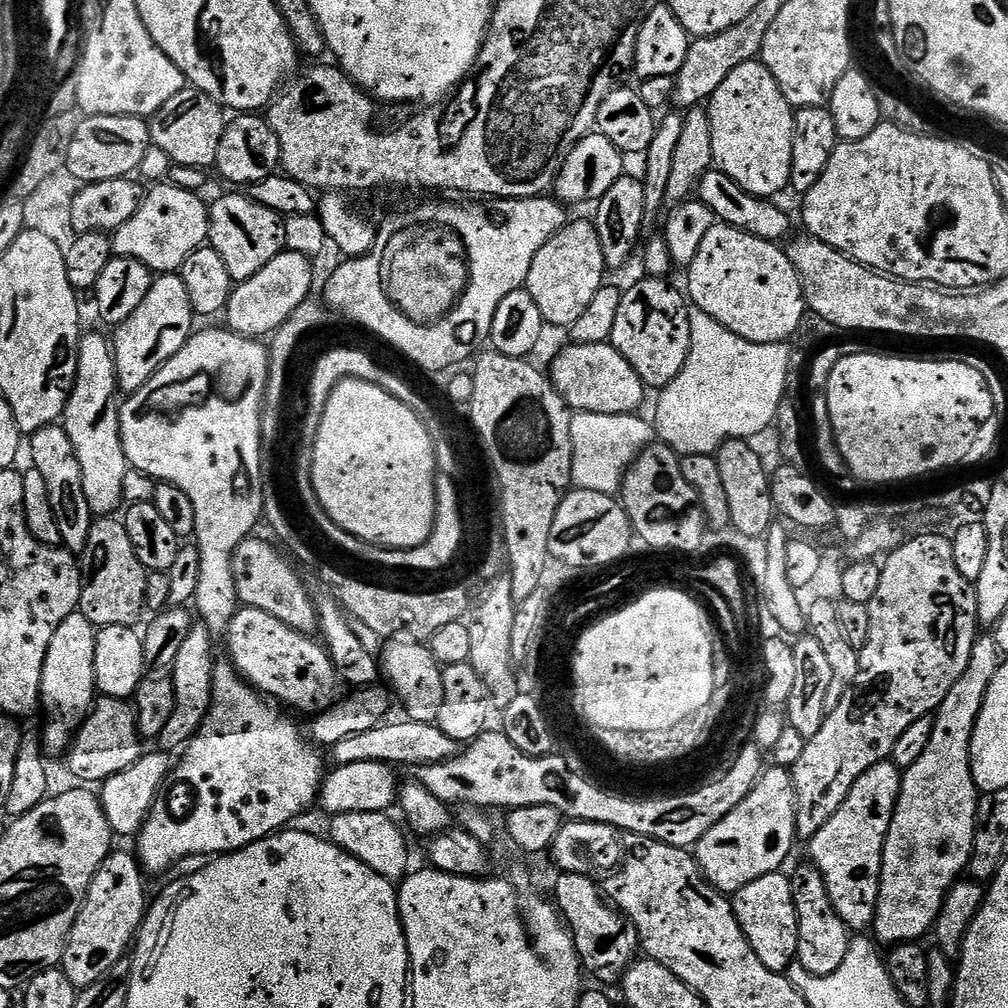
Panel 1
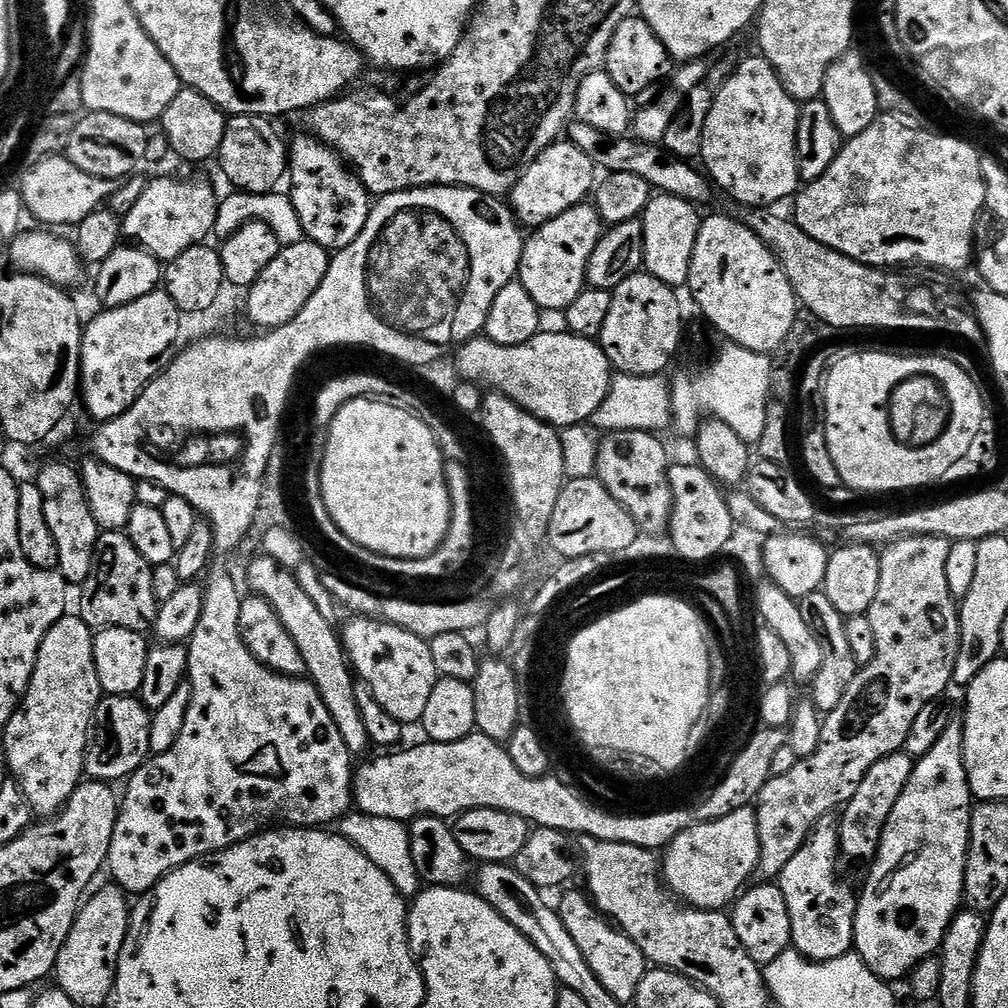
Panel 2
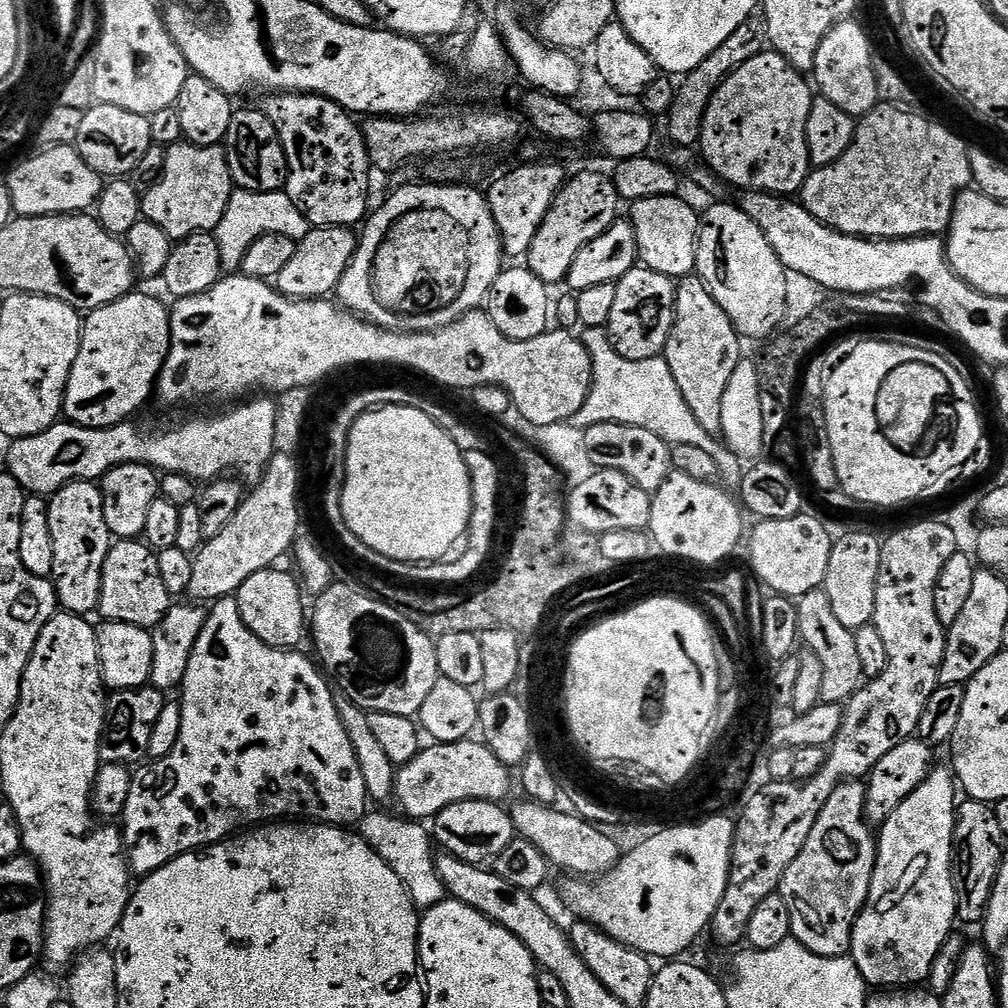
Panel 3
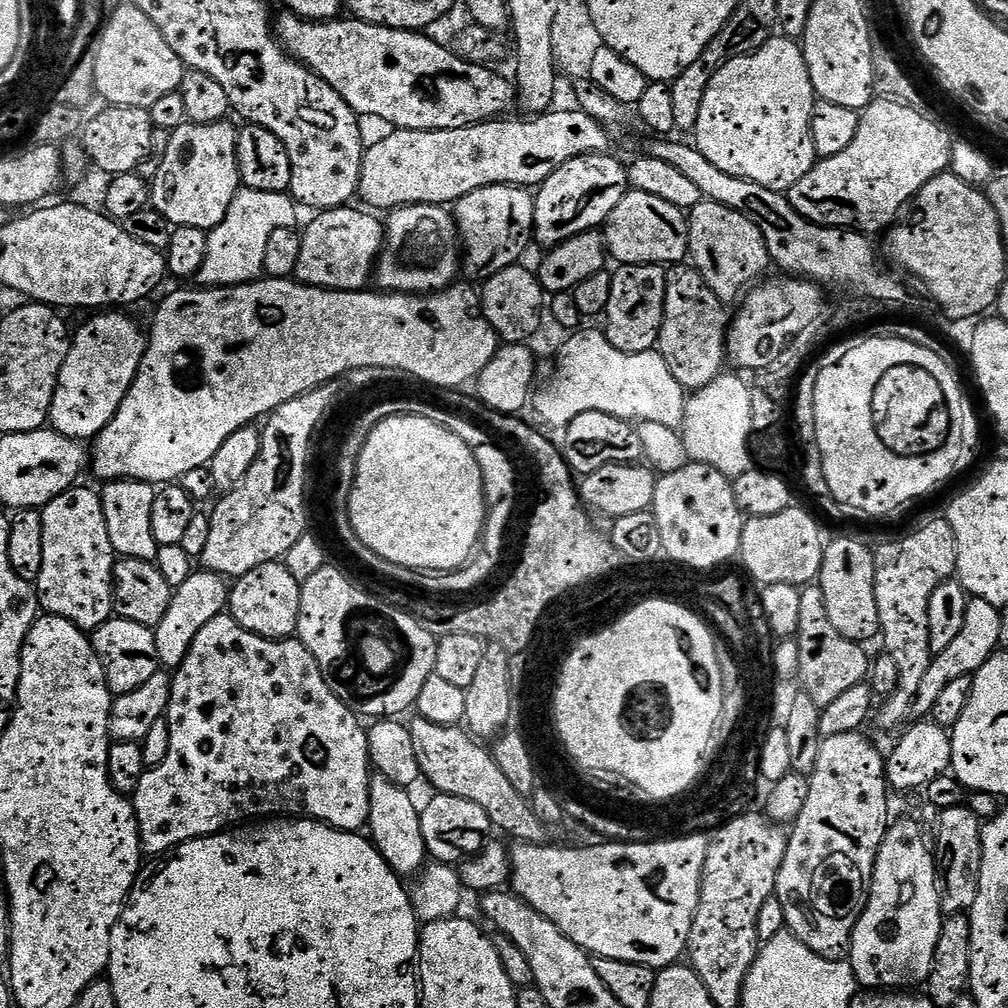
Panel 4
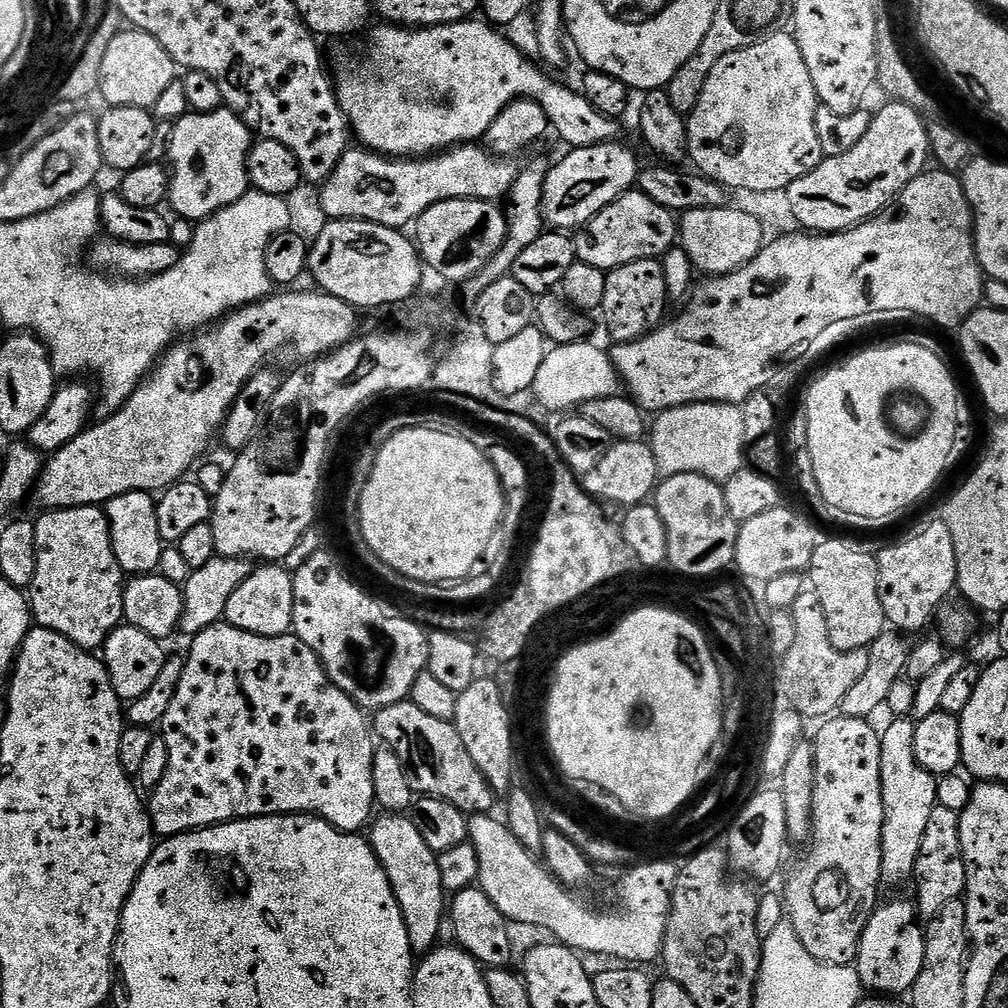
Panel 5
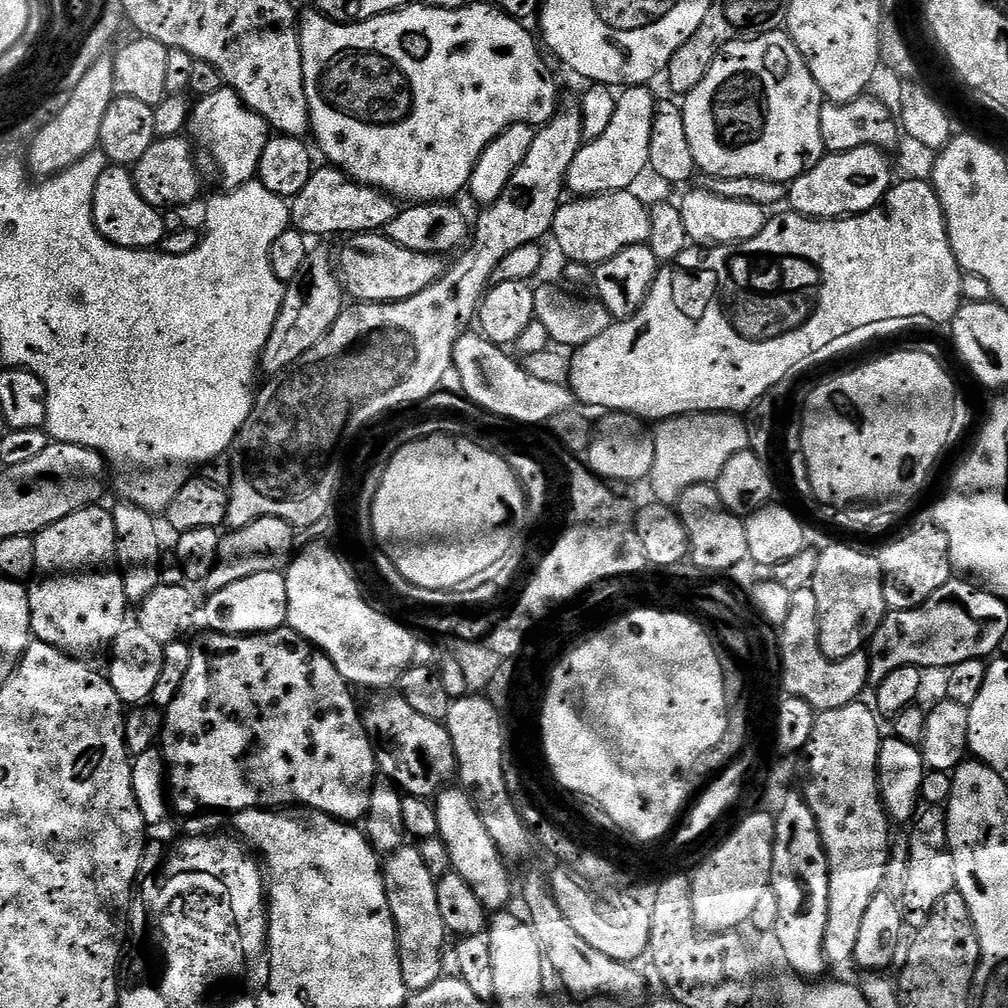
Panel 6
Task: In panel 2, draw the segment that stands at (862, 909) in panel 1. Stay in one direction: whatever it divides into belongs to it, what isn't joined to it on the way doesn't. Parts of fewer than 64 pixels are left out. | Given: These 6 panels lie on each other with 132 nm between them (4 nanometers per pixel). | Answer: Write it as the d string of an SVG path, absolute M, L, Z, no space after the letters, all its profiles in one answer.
M901 750L874 762L862 778L862 786L850 798L850 802L845 804L842 809L842 815L839 817L840 826L840 854L846 861L852 864L864 864L875 860L877 852L880 850L880 839L882 830L890 818L890 810L894 810L894 802L902 798L902 790L906 790L906 782L910 782L910 774L914 767L913 757L907 752Z

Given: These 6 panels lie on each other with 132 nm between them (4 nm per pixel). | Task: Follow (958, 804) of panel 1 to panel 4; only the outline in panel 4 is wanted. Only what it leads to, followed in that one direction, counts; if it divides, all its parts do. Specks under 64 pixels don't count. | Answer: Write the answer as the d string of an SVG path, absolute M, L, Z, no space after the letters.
M900 820L891 825L888 833L884 835L884 841L880 843L880 849L876 855L876 865L872 871L872 887L868 889L868 901L864 907L863 914L858 918L856 928L852 931L852 951L850 953L850 963L853 973L856 975L857 985L864 990L912 990L915 984L923 985L932 973L932 963L934 962L934 950L938 946L940 931L945 922L945 915L940 907L940 897L942 895L942 884L938 879L936 871L936 858L933 849L930 847L930 840L924 837L924 832L912 820Z

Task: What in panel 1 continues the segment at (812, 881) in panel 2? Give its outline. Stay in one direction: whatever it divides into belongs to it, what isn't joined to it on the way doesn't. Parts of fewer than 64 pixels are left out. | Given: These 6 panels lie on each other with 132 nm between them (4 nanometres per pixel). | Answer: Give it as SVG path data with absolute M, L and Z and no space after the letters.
M814 866L807 867L798 869L790 876L794 910L798 918L798 950L795 963L801 964L810 974L825 976L834 974L834 970L842 966L842 958L846 958L850 930L844 925L839 914L832 909L826 882L820 871Z

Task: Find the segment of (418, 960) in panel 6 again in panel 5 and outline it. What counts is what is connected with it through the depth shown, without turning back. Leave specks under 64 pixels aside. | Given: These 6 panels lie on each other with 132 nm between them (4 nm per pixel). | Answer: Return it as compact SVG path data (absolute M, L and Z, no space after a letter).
M384 814L381 817L380 821L377 819L371 825L372 849L382 870L386 870L386 878L394 890L394 898L398 898L413 953L427 954L437 947L438 926L446 917L446 893L442 886L442 874L438 874L437 853L426 846L411 815Z

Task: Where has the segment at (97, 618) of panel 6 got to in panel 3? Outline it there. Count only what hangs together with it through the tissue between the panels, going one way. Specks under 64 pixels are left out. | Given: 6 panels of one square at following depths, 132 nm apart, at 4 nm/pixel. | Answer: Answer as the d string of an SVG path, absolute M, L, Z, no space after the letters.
M72 480L52 493L48 500L50 535L54 537L54 570L51 581L56 585L56 599L65 612L75 612L77 616L87 617L100 606L100 587L102 586L102 566L106 554L112 549L114 537L106 526L106 514L102 514L102 494L99 483L91 480Z

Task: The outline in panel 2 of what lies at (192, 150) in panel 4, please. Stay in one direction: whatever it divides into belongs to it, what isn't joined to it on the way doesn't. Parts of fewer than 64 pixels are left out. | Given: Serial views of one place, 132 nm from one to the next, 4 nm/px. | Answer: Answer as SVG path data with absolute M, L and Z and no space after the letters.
M164 176L161 180L148 180L146 190L129 212L123 213L122 232L129 241L155 253L162 262L178 258L182 250L203 244L213 235L220 200L208 184L200 180L171 180Z

